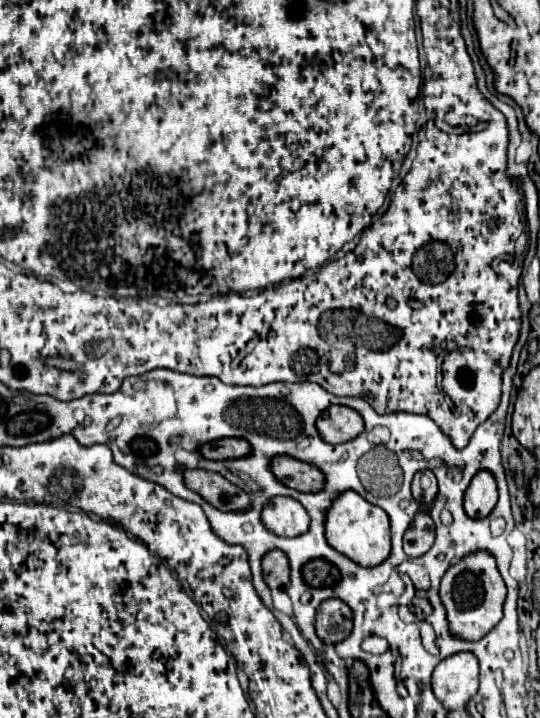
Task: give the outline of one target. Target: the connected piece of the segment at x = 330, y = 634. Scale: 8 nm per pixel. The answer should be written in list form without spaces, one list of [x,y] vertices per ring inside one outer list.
[[[326,599],[316,611],[316,635],[326,645],[344,641],[352,631],[352,611],[340,599]]]

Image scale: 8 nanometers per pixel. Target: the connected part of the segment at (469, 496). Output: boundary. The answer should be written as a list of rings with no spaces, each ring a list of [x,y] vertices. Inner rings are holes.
[[[482,471],[474,477],[474,481],[468,485],[464,495],[464,511],[472,519],[484,519],[490,515],[498,501],[498,489],[494,477],[490,473]]]

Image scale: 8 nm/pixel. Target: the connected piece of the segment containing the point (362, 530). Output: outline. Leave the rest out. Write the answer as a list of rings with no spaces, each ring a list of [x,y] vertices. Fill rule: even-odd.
[[[344,491],[332,501],[332,505],[326,509],[324,529],[326,529],[328,545],[358,565],[374,567],[380,565],[390,555],[388,515],[384,513],[384,509],[368,503],[364,497],[360,497],[354,491]]]

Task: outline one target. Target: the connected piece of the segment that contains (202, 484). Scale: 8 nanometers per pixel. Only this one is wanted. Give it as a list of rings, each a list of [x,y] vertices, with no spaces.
[[[186,469],[184,483],[188,489],[196,491],[202,499],[222,511],[244,511],[250,505],[250,495],[232,485],[220,473],[204,471],[204,469]]]

